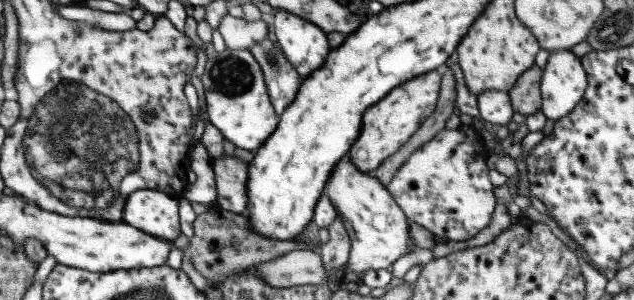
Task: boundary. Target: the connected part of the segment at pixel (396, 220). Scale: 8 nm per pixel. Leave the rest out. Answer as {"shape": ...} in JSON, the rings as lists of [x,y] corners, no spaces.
{"shape":[[[350,159],[338,160],[326,182],[324,194],[330,198],[335,213],[341,217],[342,227],[350,239],[347,265],[359,278],[366,270],[386,269],[410,251],[413,243],[408,237],[405,213],[376,177],[360,172]]]}

